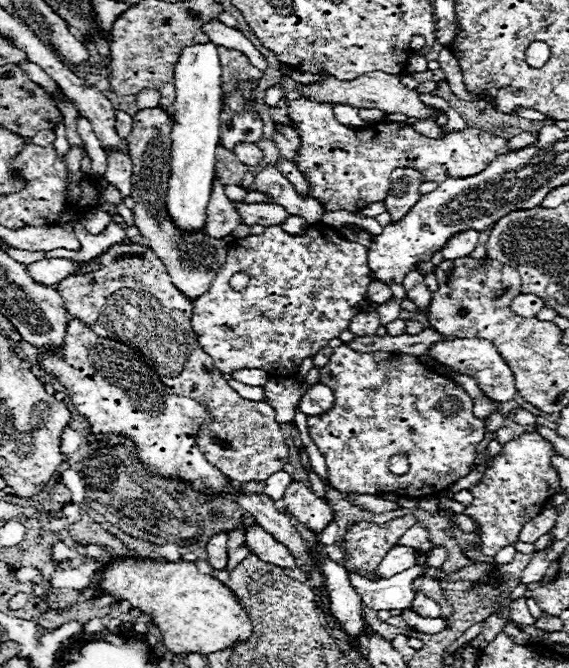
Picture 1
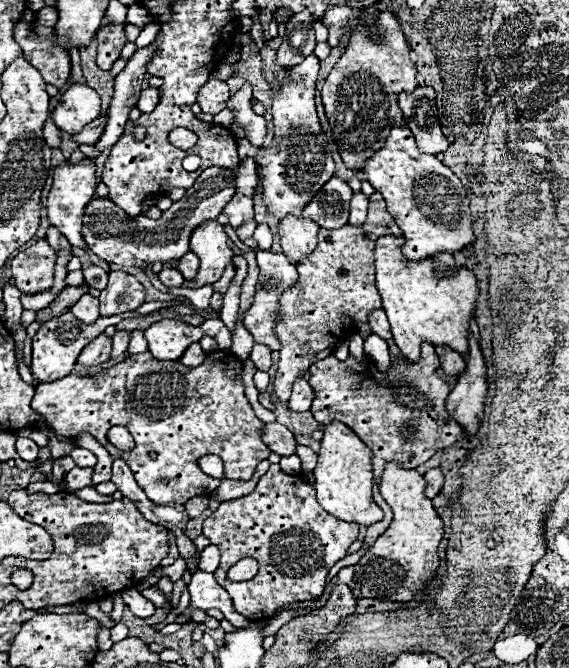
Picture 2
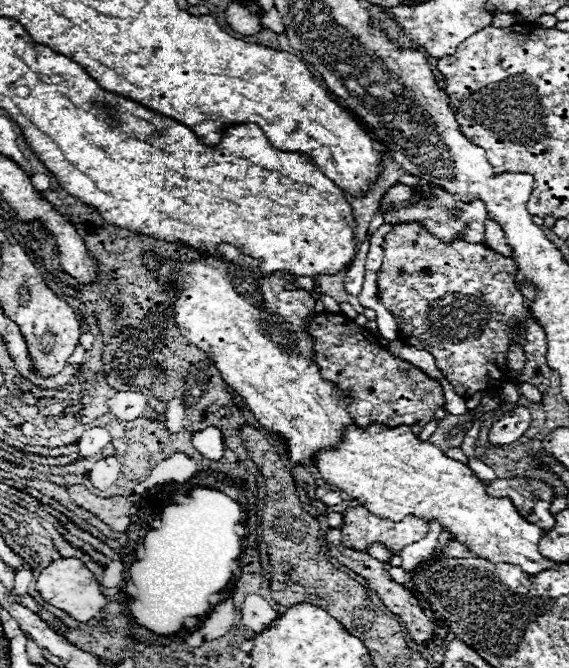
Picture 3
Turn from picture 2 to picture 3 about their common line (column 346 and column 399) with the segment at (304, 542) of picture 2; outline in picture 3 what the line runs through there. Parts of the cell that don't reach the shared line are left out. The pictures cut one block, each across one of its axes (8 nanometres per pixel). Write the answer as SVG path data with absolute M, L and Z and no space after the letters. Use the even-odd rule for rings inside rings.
M364 506L350 508L344 514L342 542L348 548L364 552L372 542L384 542L390 550L398 552L406 544L418 542L428 534L428 522L408 516L402 522L390 522L376 518Z

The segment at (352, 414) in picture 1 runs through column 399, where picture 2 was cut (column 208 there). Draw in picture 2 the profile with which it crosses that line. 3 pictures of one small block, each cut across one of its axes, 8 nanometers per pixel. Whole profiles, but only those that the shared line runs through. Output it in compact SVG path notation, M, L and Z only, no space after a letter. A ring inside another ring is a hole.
M224 350L210 352L196 368L188 368L178 360L156 360L150 356L150 352L144 352L142 356L130 356L124 362L90 378L78 378L76 374L70 374L54 382L38 384L32 398L32 408L44 416L56 434L66 436L66 430L90 432L110 452L112 458L124 458L138 486L154 504L184 504L194 496L208 496L220 486L220 480L204 474L198 468L196 460L200 456L218 454L224 462L224 478L228 480L250 480L258 462L270 456L270 450L260 440L262 422L254 416L254 410L244 396L242 364ZM112 426L128 428L136 446L128 452L114 448L106 440L106 432ZM148 452L158 452L158 456L152 460L148 458Z

